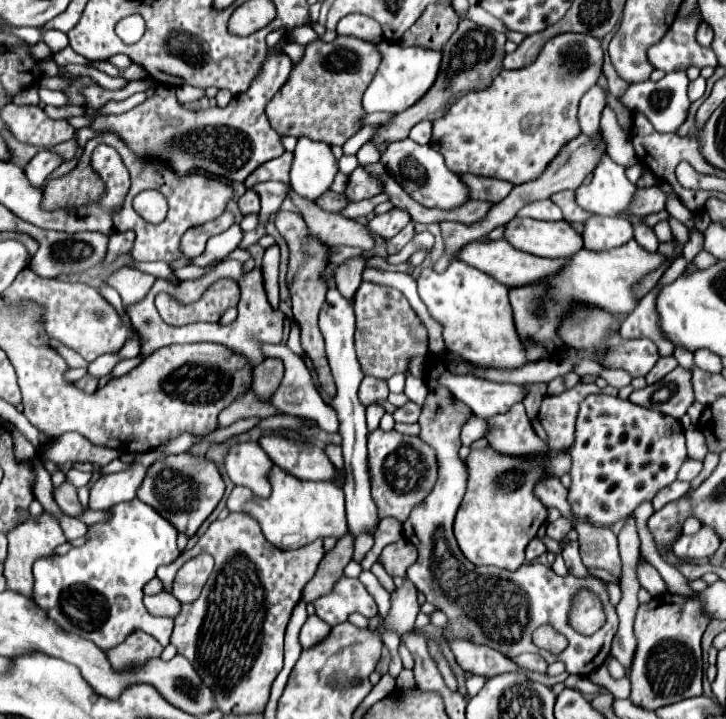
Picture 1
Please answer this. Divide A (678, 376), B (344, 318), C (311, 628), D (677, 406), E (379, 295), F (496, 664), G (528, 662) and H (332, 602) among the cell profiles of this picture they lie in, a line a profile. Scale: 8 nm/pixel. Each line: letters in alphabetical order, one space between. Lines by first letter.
A D
B
C
E
F
G
H

